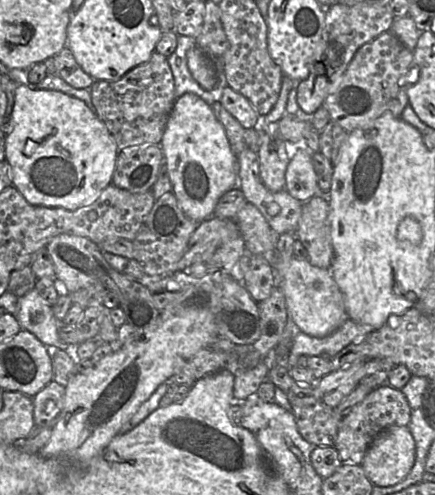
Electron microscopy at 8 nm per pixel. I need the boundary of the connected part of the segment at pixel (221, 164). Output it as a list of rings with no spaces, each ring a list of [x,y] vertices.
[[[193,93],[176,98],[160,147],[172,191],[184,214],[200,223],[213,216],[220,197],[238,183],[238,158],[232,152],[222,124],[212,107]]]

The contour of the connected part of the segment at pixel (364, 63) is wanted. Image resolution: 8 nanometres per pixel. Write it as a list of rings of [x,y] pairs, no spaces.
[[[384,32],[372,41],[361,46],[355,53],[343,78],[336,90],[329,94],[324,106],[334,122],[348,133],[366,127],[386,112],[394,117],[401,117],[404,108],[408,105],[407,90],[413,85],[409,72],[414,65],[413,53],[392,32]]]

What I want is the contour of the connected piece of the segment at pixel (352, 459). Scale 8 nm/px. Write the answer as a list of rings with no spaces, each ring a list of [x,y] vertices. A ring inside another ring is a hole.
[[[388,384],[374,388],[352,411],[339,423],[334,447],[343,464],[361,465],[373,440],[391,426],[408,427],[410,423],[410,406],[401,390]]]

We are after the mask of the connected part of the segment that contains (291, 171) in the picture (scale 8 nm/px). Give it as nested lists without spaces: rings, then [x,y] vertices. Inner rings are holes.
[[[298,149],[286,169],[285,189],[301,202],[306,202],[318,193],[317,177],[310,155]]]

